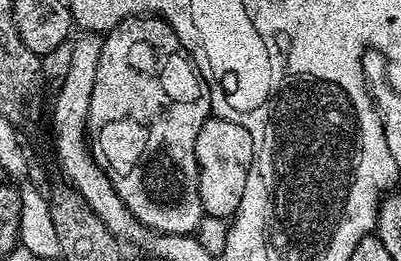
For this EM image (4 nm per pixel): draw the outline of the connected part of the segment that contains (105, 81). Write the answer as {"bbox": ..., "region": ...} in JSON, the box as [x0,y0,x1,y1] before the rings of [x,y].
{"bbox":[89,18,213,235],"region":[[[122,18],[112,30],[106,31],[101,60],[97,63],[97,84],[93,84],[93,100],[89,104],[89,141],[96,151],[107,150],[110,146],[124,146],[139,154],[139,167],[135,174],[127,174],[123,178],[125,185],[135,186],[135,195],[129,198],[129,202],[144,226],[154,227],[164,235],[192,229],[193,218],[183,210],[171,211],[167,194],[175,193],[179,202],[198,203],[199,165],[195,159],[197,132],[201,132],[201,124],[212,117],[211,94],[213,95],[212,87],[179,43],[175,29],[164,18]]]}

